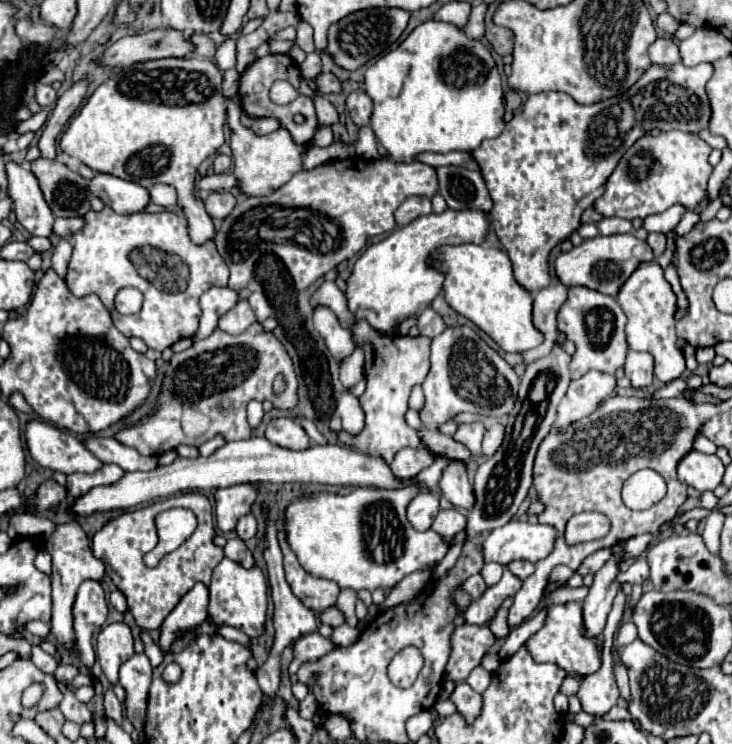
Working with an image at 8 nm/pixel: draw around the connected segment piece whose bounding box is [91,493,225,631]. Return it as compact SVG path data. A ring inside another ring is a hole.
M183 493L183 495L167 497L163 501L155 501L153 505L143 507L143 509L135 509L135 511L123 513L117 519L105 523L103 529L95 533L95 537L91 541L91 549L93 549L93 555L99 561L105 563L105 573L111 577L115 587L125 593L127 605L129 605L131 615L135 617L135 623L143 631L153 631L153 629L161 627L165 617L175 609L175 605L181 601L181 597L195 583L201 581L203 585L209 585L213 567L225 557L223 549L213 543L213 537L215 537L213 509L211 509L207 497L201 495L201 493ZM171 507L187 507L187 509L191 509L197 515L199 525L197 525L195 533L181 547L177 547L175 551L163 555L163 559L159 561L157 567L153 567L153 569L145 567L143 565L143 555L149 549L141 551L143 545L139 543L139 537L147 535L147 537L153 539L153 543L149 539L147 545L155 545L157 537L155 537L155 531L153 531L155 529L153 519L155 519L157 513L161 513L165 509L171 509ZM141 529L149 529L149 531L141 531Z

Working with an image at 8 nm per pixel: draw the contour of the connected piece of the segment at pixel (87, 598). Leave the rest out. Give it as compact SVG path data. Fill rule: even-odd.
M83 581L73 603L73 629L81 651L81 663L85 667L91 667L95 661L91 639L93 633L105 623L105 619L107 601L99 581Z

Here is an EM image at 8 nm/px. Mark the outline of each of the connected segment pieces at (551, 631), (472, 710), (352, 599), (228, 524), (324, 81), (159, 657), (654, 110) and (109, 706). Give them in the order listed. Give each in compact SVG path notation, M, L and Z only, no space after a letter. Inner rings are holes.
M569 601L563 605L551 605L545 625L527 641L527 649L531 651L535 663L555 663L569 673L591 675L591 673L597 673L601 669L599 637L585 635L581 603Z
M465 681L457 683L453 693L451 693L451 701L457 705L459 713L467 719L473 721L475 715L479 715L479 707L481 707L481 699L479 693L475 693Z
M341 589L335 607L345 615L345 621L347 621L349 627L355 627L357 625L355 603L357 603L357 591L355 589Z
M251 483L231 485L215 491L215 519L217 527L223 533L231 533L239 517L251 513L253 503L257 501L257 489Z
M319 73L315 77L315 85L317 85L319 93L323 93L323 95L339 93L341 91L341 81L333 73Z
M143 633L141 639L143 639L143 643L145 643L145 655L151 659L151 665L157 667L157 665L163 661L163 651L161 651L153 641L151 641L149 633Z
M683 63L675 65L651 65L643 77L623 95L611 97L607 101L599 101L593 105L579 105L567 93L547 91L529 95L523 103L521 111L505 125L503 133L495 139L485 139L471 157L479 163L481 175L489 189L493 209L491 209L491 223L501 241L507 249L509 259L513 263L515 279L527 287L531 293L547 287L551 283L549 275L549 255L555 245L569 239L581 225L581 213L587 207L593 207L595 199L599 199L605 191L605 183L609 175L615 171L623 153L645 133L651 129L679 129L685 133L699 133L701 129L709 127L711 119L711 103L705 91L707 81L713 75L711 63L699 63L695 67L687 67ZM651 93L651 105L641 113L643 97L635 99L637 95Z
M107 691L107 693L105 693L105 717L113 719L115 723L121 723L121 721L123 721L123 705L121 705L121 701L115 697L113 691Z

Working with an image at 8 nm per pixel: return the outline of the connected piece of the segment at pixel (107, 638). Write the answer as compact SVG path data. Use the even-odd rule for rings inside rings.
M109 623L99 629L97 635L97 661L103 667L107 679L115 685L117 671L123 661L133 655L133 635L125 623Z

